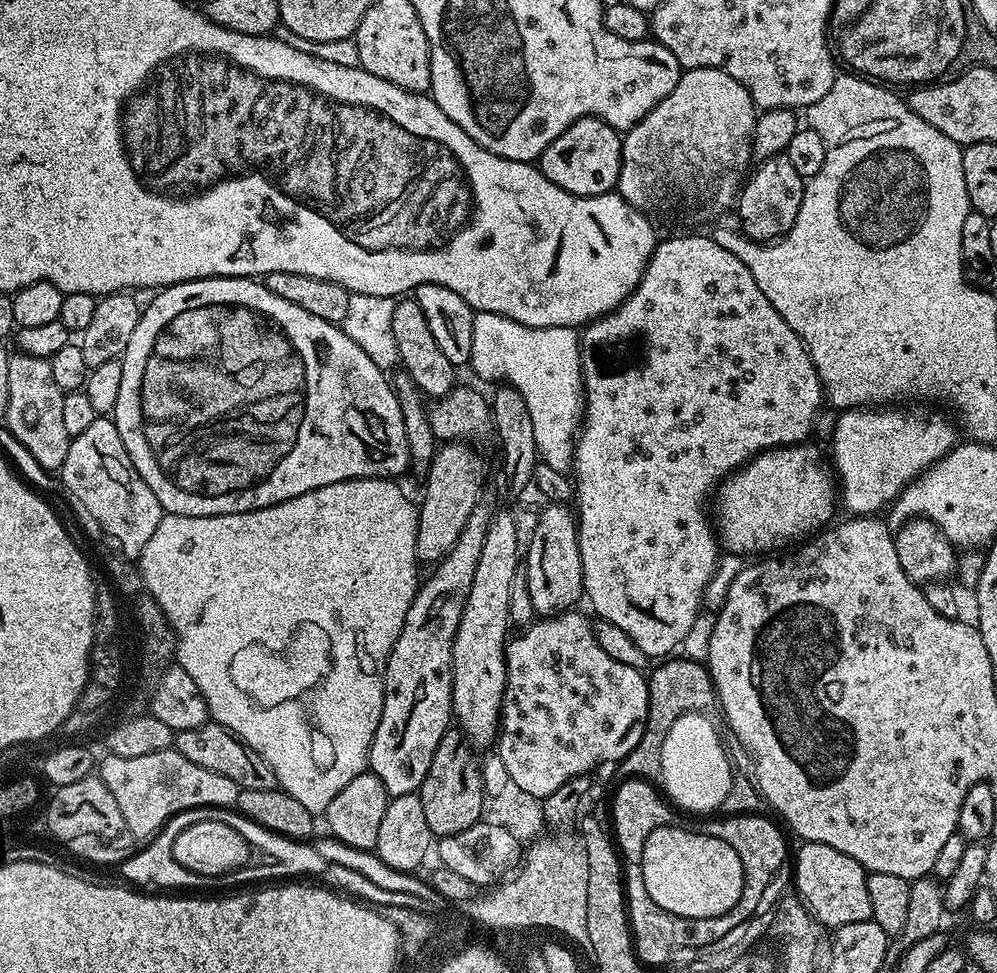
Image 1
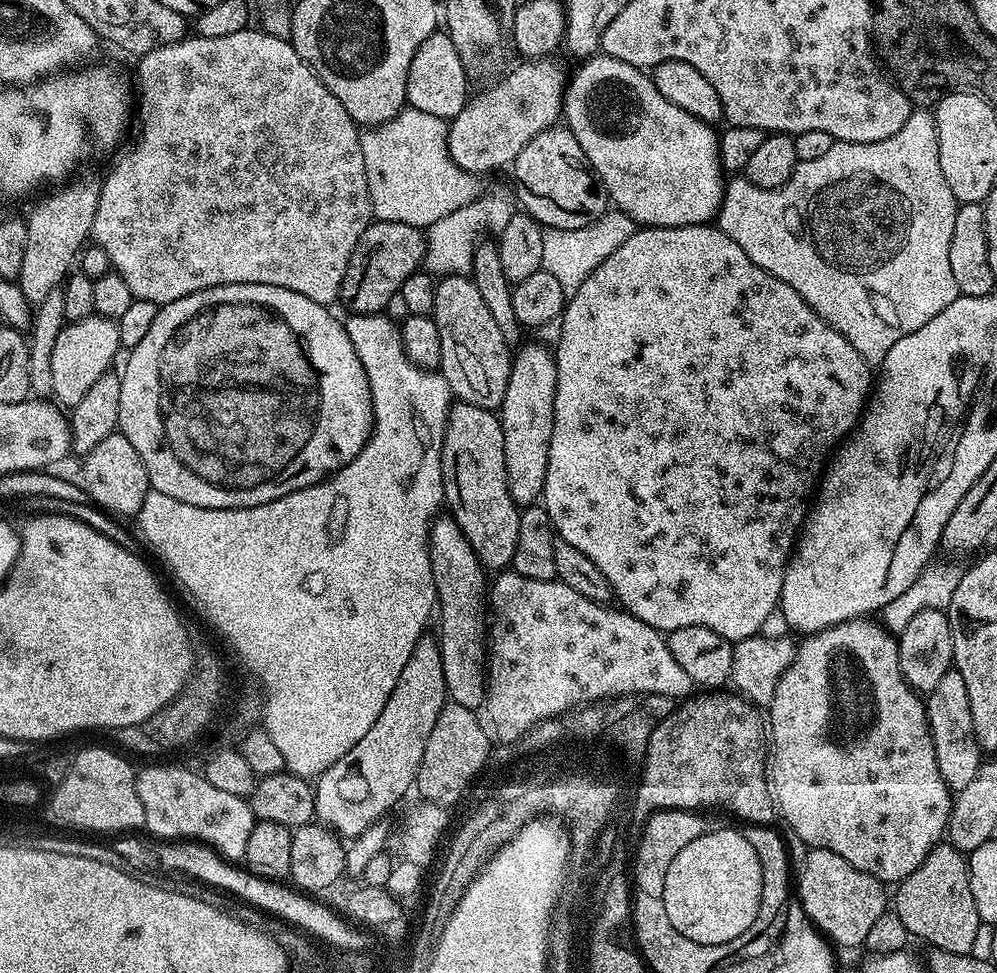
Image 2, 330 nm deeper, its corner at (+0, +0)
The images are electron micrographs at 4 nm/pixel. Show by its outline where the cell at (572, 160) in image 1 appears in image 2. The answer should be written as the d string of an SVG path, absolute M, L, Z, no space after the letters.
M553 126L538 134L524 147L522 154L518 154L515 164L511 165L511 172L516 179L514 195L519 207L544 228L574 230L609 211L610 197L586 154L582 154L578 138L574 138L567 127Z

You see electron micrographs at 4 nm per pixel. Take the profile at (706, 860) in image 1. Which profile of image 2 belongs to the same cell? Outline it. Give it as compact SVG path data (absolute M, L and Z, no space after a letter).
M706 830L702 838L694 838L690 846L685 846L666 870L663 900L667 915L678 934L688 932L686 938L728 940L740 928L748 928L748 920L756 916L761 874L758 854L743 831Z

